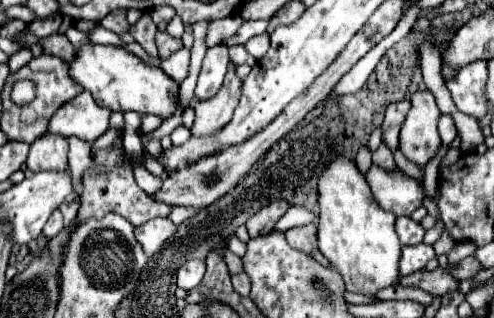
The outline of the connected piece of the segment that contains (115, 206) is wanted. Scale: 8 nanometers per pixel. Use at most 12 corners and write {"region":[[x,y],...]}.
{"region":[[130,166],[84,176],[74,222],[116,214],[134,226],[172,210],[138,188]]}

